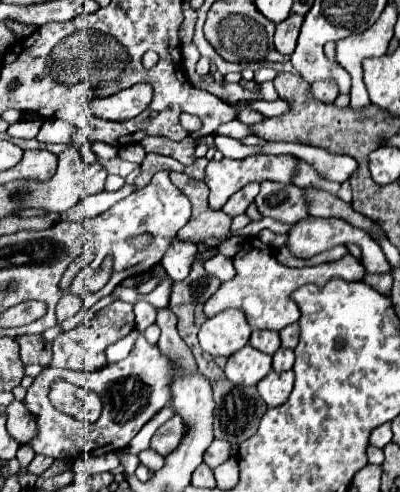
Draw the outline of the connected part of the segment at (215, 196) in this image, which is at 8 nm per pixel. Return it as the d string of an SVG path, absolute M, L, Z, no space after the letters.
M249 156L243 160L233 160L233 158L223 158L221 162L209 162L207 164L207 180L205 184L209 186L209 208L219 210L223 204L229 200L231 194L241 190L249 182L263 182L263 180L273 180L273 182L291 182L291 174L295 174L297 158L293 156Z

